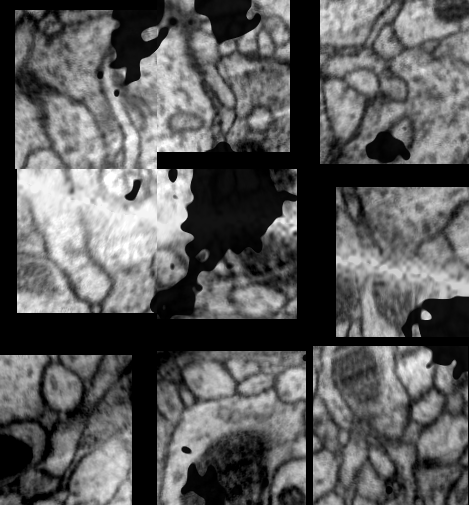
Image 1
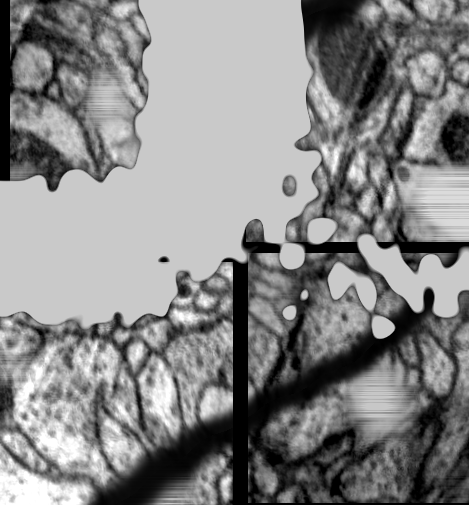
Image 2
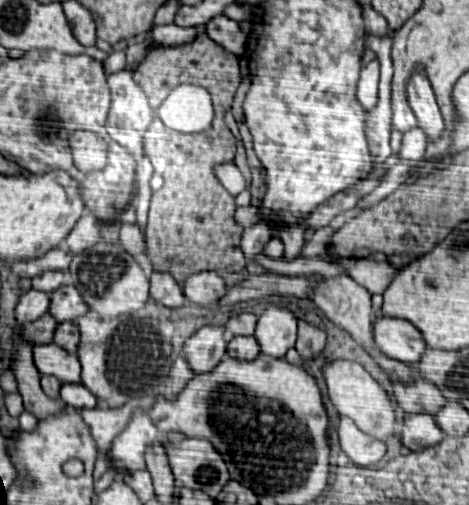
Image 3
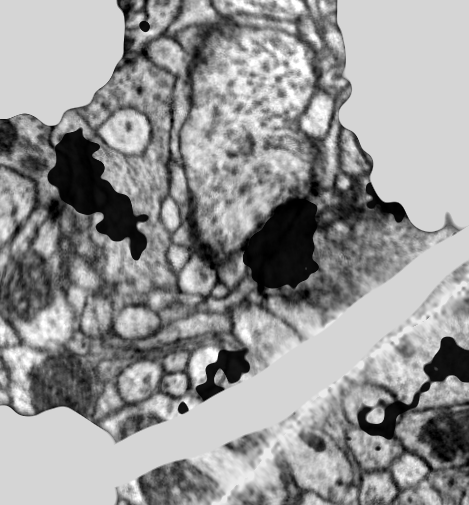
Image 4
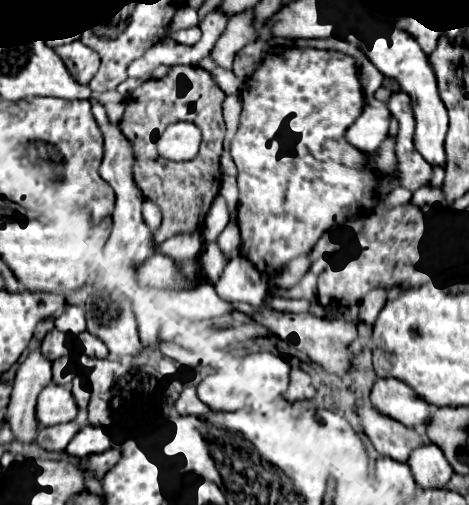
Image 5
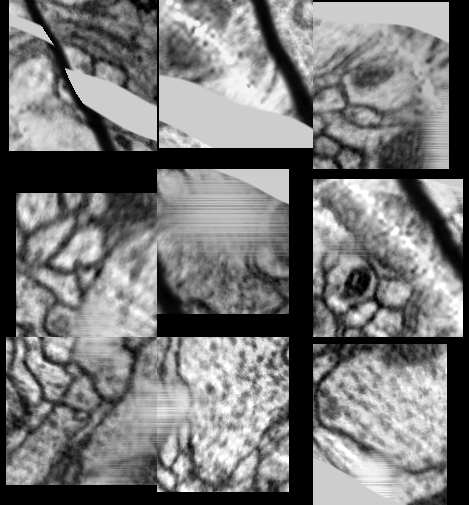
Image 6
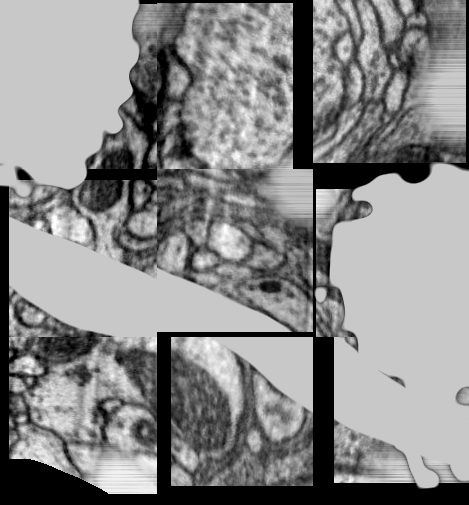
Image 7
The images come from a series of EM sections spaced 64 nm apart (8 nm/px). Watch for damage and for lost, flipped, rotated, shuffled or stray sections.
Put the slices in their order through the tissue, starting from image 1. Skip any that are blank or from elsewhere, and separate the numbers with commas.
1, 2, 3, 4, 5, 6, 7

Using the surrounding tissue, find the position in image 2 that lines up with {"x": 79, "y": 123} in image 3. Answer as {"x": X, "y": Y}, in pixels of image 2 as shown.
{"x": 108, "y": 418}

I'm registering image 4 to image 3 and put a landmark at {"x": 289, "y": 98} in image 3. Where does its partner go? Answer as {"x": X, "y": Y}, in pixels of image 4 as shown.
{"x": 230, "y": 123}

